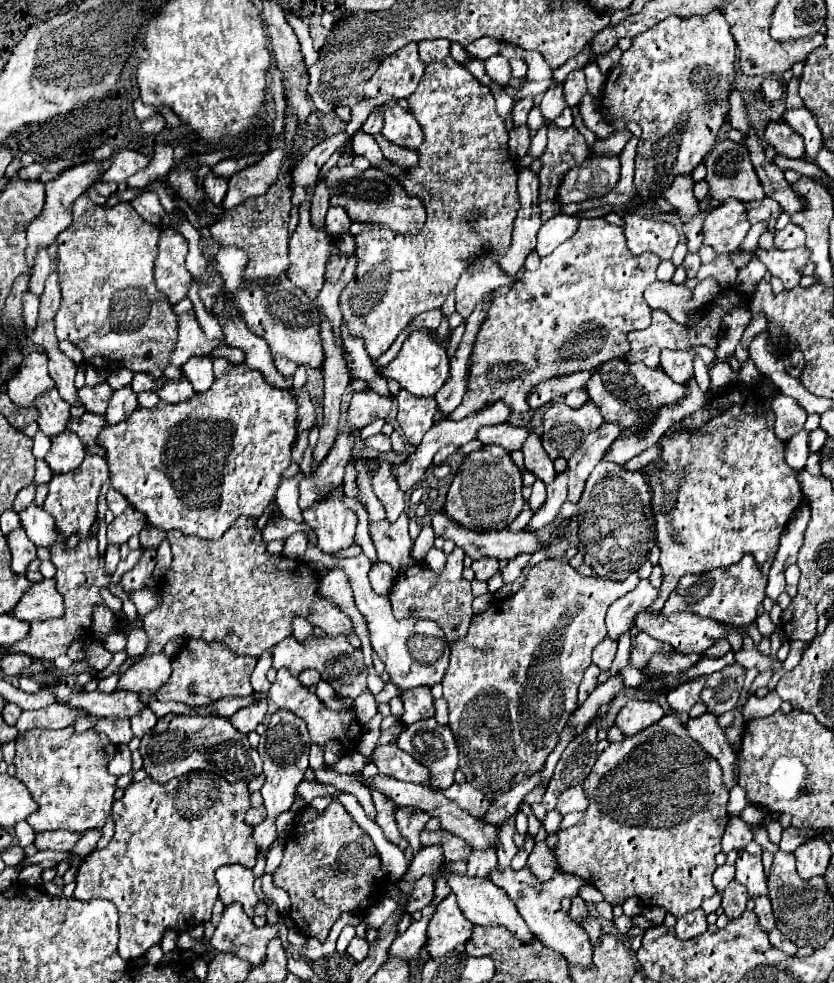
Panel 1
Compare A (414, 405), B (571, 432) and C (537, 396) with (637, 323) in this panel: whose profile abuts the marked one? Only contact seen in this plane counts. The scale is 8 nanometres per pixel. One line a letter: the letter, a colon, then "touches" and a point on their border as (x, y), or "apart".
A: touches (433, 414)
B: apart
C: touches (550, 377)

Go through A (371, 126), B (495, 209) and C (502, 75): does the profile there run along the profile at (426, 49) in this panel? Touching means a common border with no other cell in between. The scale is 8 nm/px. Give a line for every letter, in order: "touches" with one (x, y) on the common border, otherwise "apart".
A: apart
B: touches (438, 61)
C: apart

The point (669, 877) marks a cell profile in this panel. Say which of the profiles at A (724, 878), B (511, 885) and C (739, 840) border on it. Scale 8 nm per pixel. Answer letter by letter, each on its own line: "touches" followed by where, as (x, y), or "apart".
A: touches (712, 879)
B: touches (572, 874)
C: touches (723, 833)

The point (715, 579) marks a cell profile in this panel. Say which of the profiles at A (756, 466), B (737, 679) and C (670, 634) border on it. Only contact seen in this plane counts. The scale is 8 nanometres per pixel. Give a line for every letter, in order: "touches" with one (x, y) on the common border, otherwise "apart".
A: touches (717, 567)
B: apart
C: touches (696, 613)

